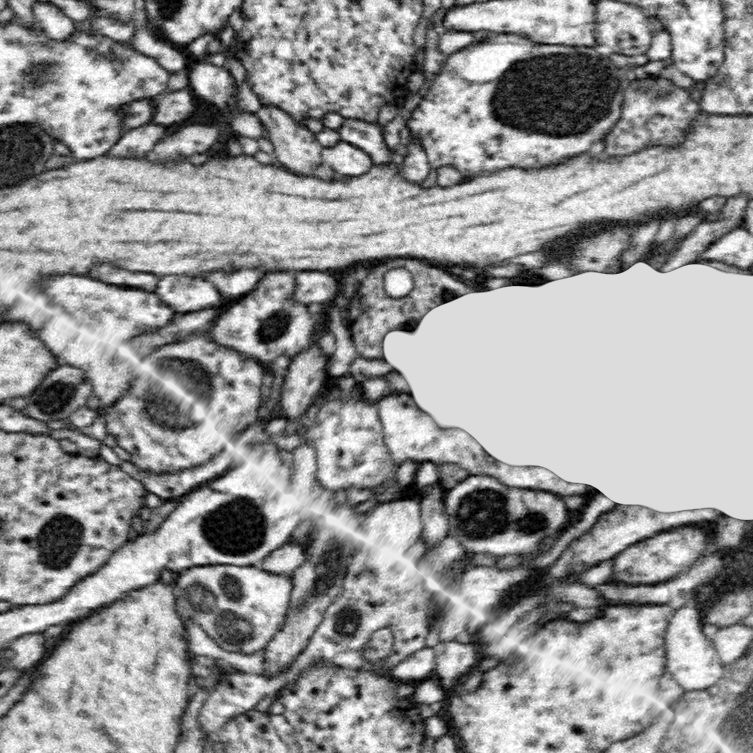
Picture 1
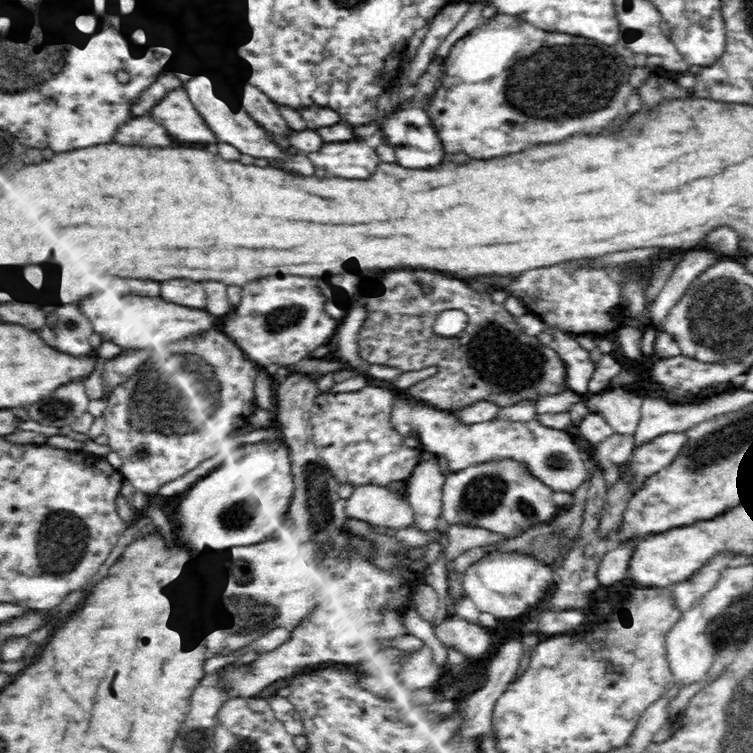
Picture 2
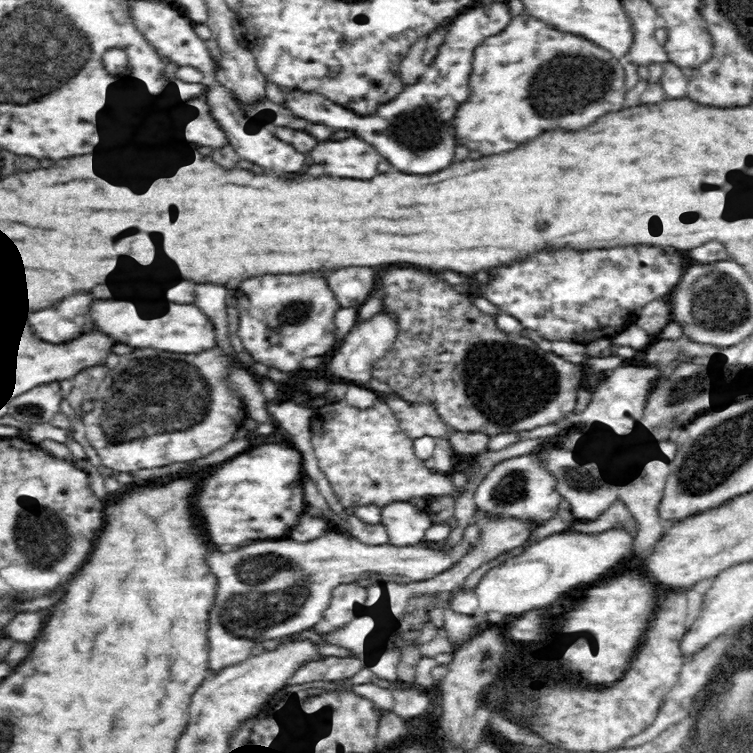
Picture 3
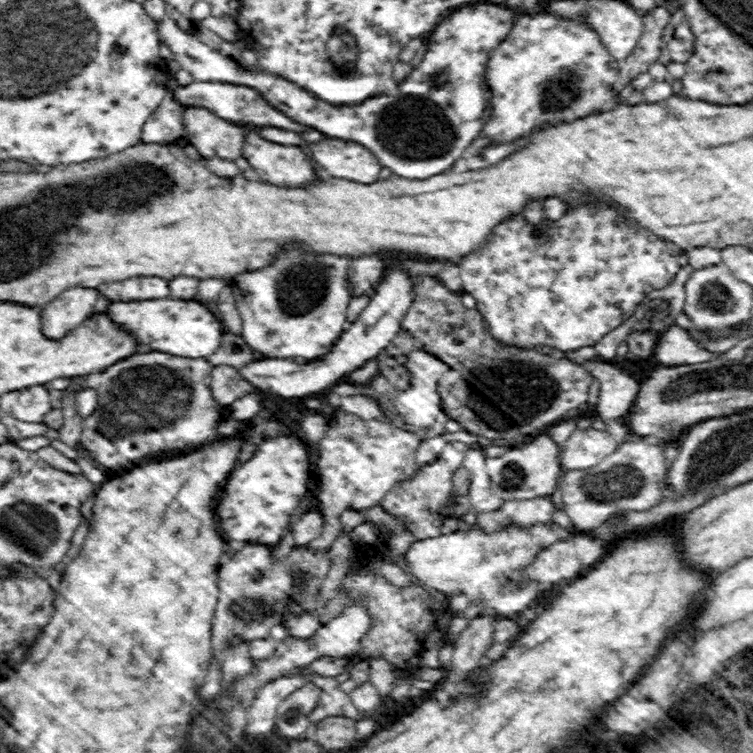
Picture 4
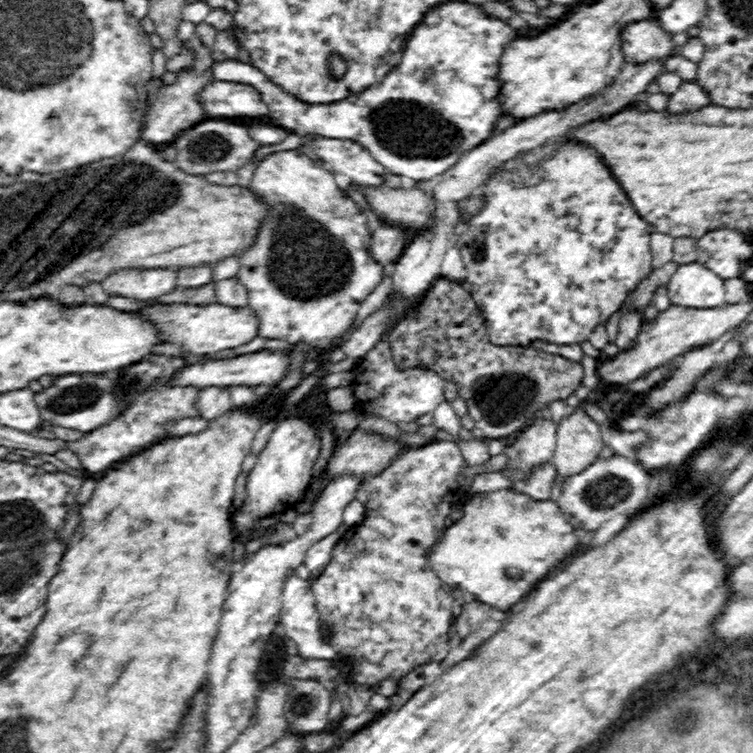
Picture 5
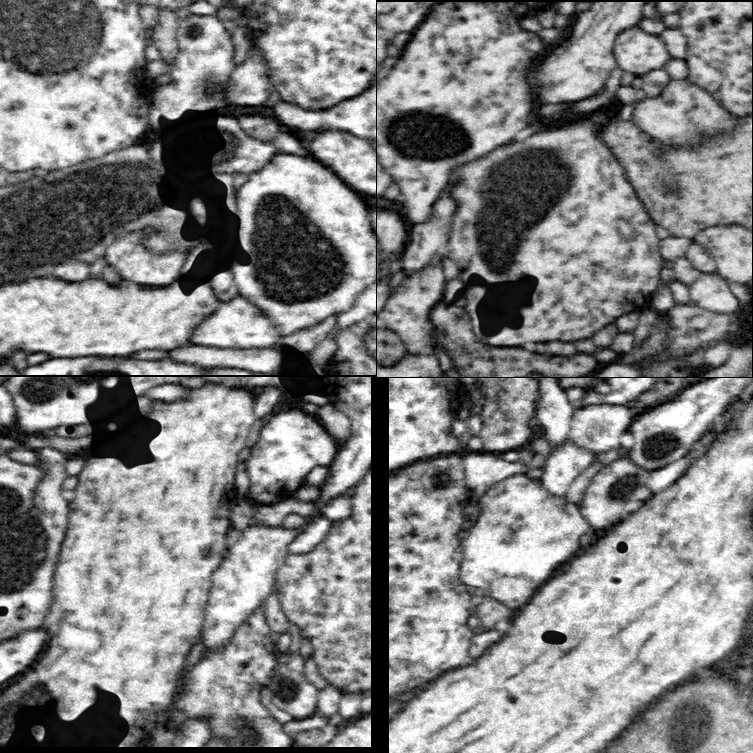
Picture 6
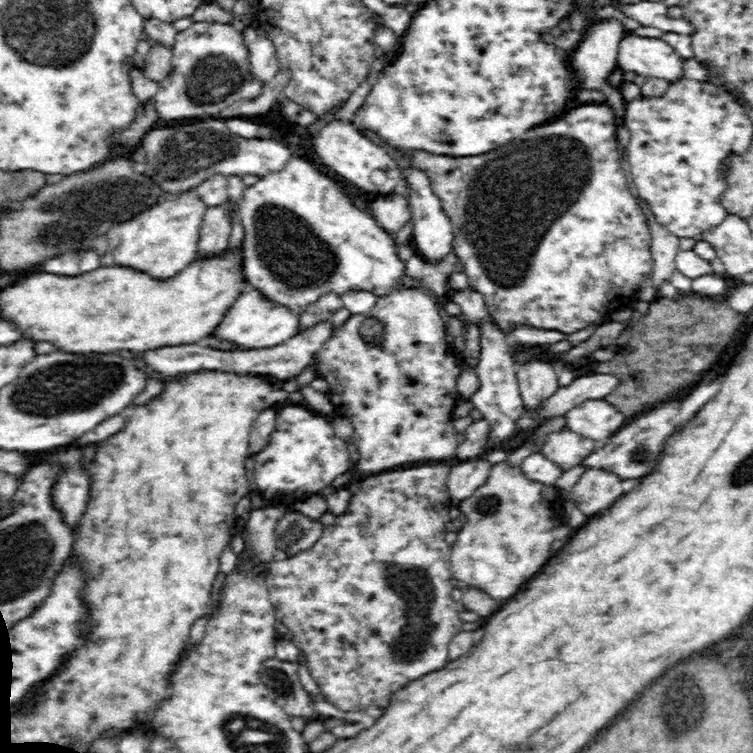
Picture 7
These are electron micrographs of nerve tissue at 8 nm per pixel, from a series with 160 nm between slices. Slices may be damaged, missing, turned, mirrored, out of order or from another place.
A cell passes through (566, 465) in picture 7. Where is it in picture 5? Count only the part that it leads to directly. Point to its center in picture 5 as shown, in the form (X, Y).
(539, 488)

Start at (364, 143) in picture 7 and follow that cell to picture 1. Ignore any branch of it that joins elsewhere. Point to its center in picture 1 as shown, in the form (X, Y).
(346, 160)

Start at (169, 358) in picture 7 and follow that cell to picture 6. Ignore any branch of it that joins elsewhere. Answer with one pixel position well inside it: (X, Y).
(262, 361)

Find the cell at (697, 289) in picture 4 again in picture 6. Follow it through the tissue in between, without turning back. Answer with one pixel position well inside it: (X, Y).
(710, 291)

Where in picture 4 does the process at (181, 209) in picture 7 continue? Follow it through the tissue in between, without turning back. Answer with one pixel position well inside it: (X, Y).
(144, 288)

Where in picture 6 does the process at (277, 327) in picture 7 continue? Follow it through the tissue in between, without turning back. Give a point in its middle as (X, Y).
(234, 326)

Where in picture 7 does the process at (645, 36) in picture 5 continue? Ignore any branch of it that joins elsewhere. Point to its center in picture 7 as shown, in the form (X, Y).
(654, 58)

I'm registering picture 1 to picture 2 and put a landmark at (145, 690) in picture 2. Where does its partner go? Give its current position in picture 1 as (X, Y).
(147, 693)

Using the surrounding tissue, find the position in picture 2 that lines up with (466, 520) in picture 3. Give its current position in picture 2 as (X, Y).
(453, 504)

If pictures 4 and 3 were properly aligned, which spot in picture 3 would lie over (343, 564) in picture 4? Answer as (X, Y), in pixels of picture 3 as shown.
(343, 564)

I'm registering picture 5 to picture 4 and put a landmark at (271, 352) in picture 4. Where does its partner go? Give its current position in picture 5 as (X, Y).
(280, 344)

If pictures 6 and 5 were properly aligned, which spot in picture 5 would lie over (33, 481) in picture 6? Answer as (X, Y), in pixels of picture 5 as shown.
(42, 492)

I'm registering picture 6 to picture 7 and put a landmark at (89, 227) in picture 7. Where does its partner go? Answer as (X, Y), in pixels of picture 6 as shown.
(88, 225)

